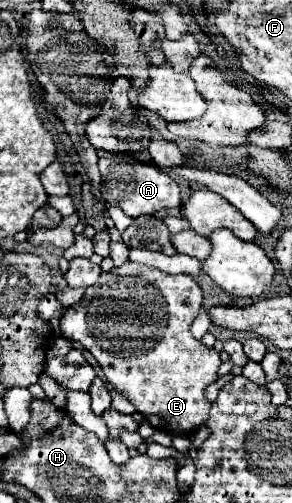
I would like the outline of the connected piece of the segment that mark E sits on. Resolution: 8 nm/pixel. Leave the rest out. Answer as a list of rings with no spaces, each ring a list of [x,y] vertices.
[[[125,262],[111,272],[103,272],[97,284],[85,290],[81,302],[69,308],[61,318],[61,334],[69,340],[81,342],[81,346],[95,356],[107,382],[117,392],[125,394],[153,428],[169,436],[191,436],[191,432],[209,422],[209,410],[213,404],[205,398],[205,388],[219,380],[217,370],[221,366],[219,352],[207,348],[191,334],[191,324],[197,318],[201,304],[203,290],[191,276],[171,276],[139,262]]]

